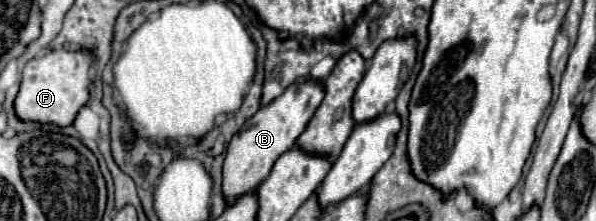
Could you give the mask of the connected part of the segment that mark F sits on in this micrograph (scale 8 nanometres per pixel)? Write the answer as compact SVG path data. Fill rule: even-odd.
M56 49L46 53L44 57L36 57L26 63L22 85L16 97L16 113L24 121L40 121L40 123L54 123L66 127L74 121L80 107L86 105L90 97L90 77L88 71L94 65L94 53L90 49Z

